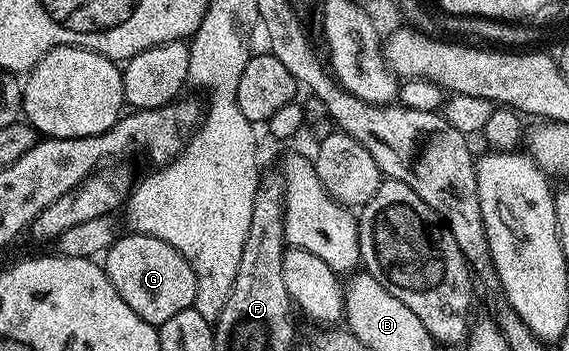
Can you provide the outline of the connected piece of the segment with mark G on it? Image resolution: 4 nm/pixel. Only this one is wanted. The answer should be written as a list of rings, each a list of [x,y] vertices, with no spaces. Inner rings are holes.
[[[127,232],[111,243],[104,254],[104,268],[112,287],[150,325],[162,325],[172,315],[191,308],[196,299],[196,273],[187,259],[166,242],[146,234]]]

